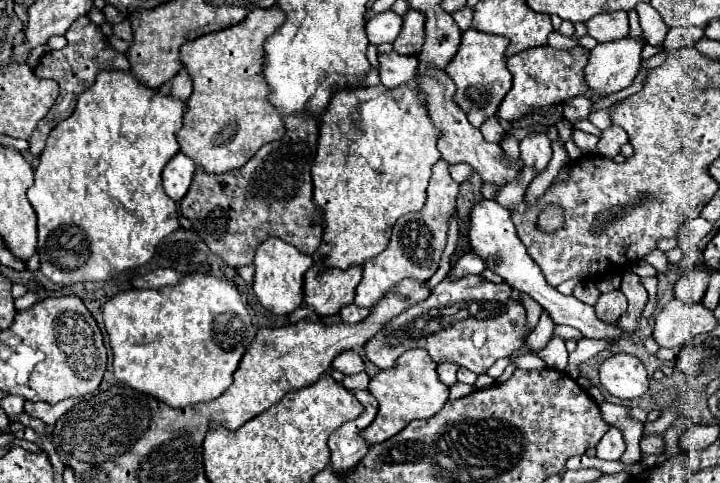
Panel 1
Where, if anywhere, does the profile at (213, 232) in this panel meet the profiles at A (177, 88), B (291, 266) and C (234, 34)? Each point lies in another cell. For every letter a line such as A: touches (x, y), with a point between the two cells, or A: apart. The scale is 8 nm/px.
A: apart
B: touches (283, 241)
C: touches (249, 158)

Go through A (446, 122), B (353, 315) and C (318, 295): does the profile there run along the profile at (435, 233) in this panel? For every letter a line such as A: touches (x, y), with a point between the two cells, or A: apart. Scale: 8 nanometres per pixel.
A: touches (445, 160)
B: touches (361, 307)
C: touches (357, 284)

